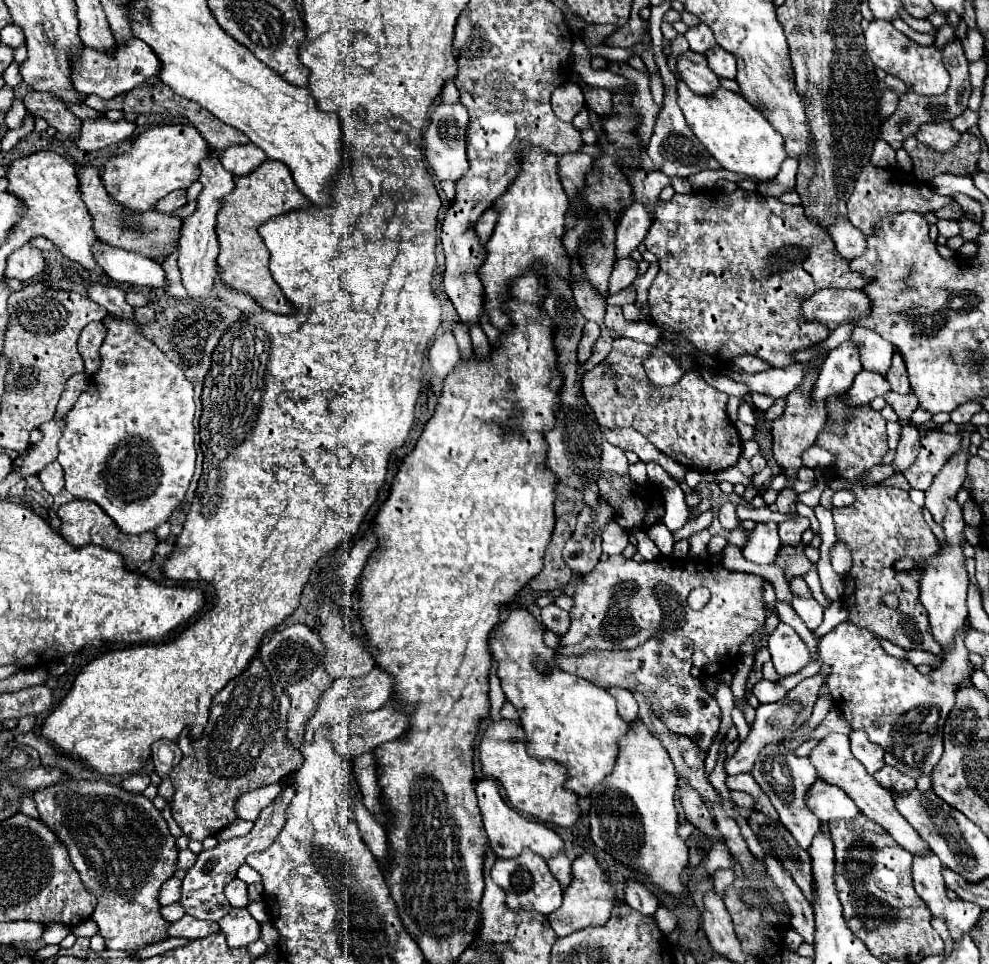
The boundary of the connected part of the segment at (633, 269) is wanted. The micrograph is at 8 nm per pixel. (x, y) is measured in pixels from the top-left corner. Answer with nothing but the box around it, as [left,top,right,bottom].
[607,257,637,297]

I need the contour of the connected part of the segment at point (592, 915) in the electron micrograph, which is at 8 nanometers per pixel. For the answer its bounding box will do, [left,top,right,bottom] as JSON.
[549,855,617,937]

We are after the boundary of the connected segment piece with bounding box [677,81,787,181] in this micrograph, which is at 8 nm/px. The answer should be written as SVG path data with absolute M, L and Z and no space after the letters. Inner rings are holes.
M679 81L677 85L679 107L687 119L687 125L723 169L757 181L771 181L779 173L781 163L787 157L783 137L739 93L721 89L721 93L715 93L713 97L701 97L695 95L685 83Z

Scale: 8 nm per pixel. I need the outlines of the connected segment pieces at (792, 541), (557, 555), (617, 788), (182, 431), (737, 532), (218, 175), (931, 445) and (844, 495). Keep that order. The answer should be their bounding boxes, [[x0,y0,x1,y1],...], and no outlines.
[[779,515,809,545],[529,519,573,593],[591,721,689,899],[57,319,195,533],[727,527,751,549],[179,151,235,297],[903,431,961,491],[831,491,855,507]]

